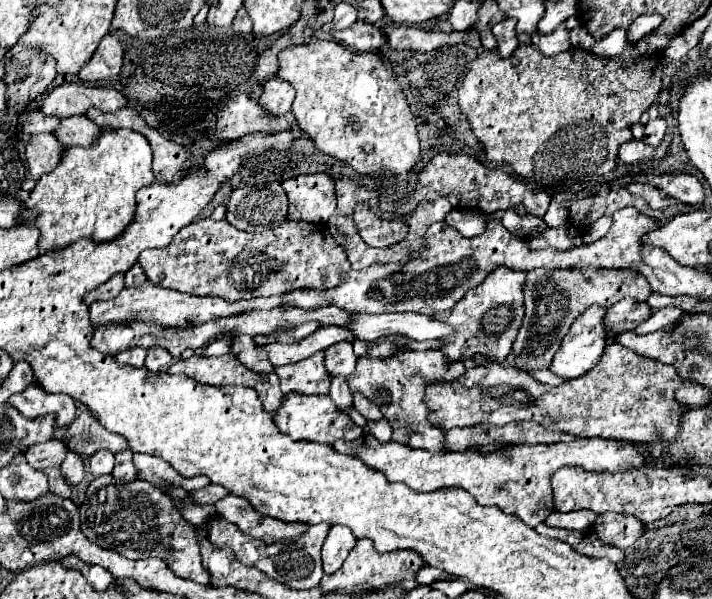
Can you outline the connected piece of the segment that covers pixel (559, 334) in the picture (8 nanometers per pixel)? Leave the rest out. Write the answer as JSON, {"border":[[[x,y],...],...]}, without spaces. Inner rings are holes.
{"border":[[[535,268],[525,280],[525,318],[519,328],[517,340],[513,342],[513,354],[519,370],[549,368],[563,336],[579,314],[591,306],[609,308],[623,298],[635,298],[645,302],[651,294],[651,286],[641,274],[605,270],[605,268]],[[597,270],[601,270],[597,274]]]}

